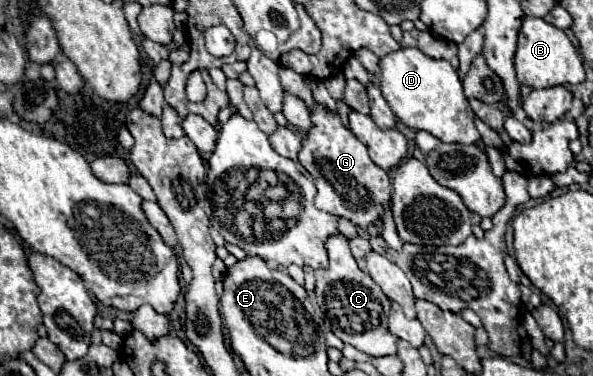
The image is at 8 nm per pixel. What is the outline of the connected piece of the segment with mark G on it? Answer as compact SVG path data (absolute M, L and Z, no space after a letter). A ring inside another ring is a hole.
M314 105L310 119L312 127L302 143L298 161L312 175L318 189L316 207L336 217L350 219L360 229L368 229L368 225L374 225L382 219L384 209L390 205L392 183L388 173L370 159L366 147L352 135L348 127L344 127L336 111L326 111L322 105Z

